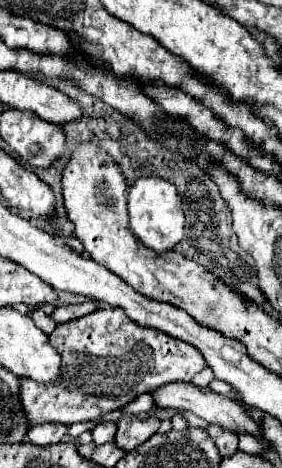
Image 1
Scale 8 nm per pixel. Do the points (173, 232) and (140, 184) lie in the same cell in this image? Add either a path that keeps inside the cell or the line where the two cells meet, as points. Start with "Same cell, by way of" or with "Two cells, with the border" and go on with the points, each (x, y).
Same cell, by way of (156, 200)

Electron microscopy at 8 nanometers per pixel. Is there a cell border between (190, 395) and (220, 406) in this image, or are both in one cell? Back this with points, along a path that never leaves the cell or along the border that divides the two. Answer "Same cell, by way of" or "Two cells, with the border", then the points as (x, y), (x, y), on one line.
Same cell, by way of (205, 403)

